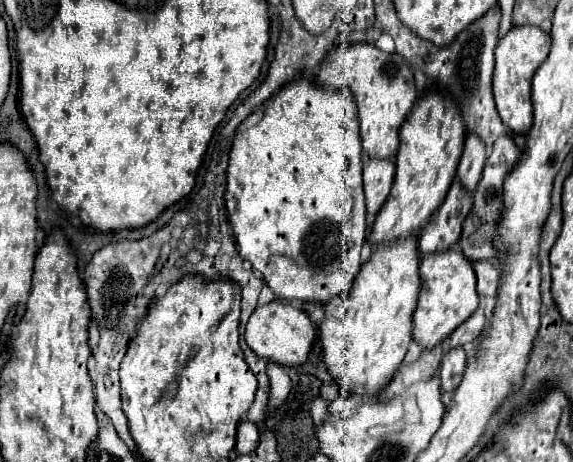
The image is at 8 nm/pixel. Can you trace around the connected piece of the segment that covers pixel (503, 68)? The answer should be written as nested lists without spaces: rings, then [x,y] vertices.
[[[535,25],[513,27],[505,37],[497,41],[495,47],[495,73],[493,73],[493,95],[497,101],[497,111],[501,121],[513,133],[527,133],[533,123],[531,109],[531,79],[539,65],[545,61],[551,49],[551,37]]]

